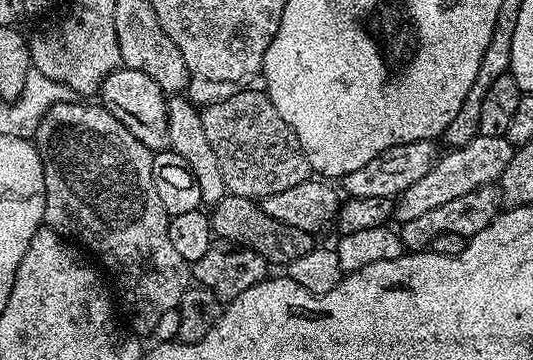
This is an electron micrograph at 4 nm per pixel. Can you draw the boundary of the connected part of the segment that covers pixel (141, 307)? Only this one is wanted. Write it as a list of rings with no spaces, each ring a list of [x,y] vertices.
[[[71,101],[66,103],[56,103],[52,105],[47,112],[44,113],[43,119],[39,122],[39,127],[36,129],[32,142],[35,147],[38,148],[38,152],[40,153],[40,157],[42,158],[42,164],[44,165],[44,193],[46,194],[46,208],[44,209],[44,223],[45,226],[51,227],[56,234],[65,237],[67,240],[75,241],[74,239],[79,239],[80,242],[83,243],[84,246],[87,247],[88,250],[91,251],[92,254],[95,255],[96,258],[99,259],[100,262],[103,263],[104,266],[110,270],[110,275],[114,278],[114,287],[113,290],[116,292],[117,302],[120,304],[122,302],[122,307],[126,310],[126,319],[131,323],[133,330],[137,332],[139,336],[146,337],[149,336],[156,329],[156,321],[160,321],[160,316],[164,313],[168,313],[168,309],[172,309],[173,307],[177,307],[178,303],[182,299],[183,293],[185,293],[187,287],[191,286],[192,283],[192,267],[191,264],[188,264],[184,261],[184,257],[180,257],[180,253],[176,253],[176,248],[172,246],[172,241],[168,241],[168,225],[170,224],[170,215],[164,209],[164,205],[160,201],[159,195],[156,194],[156,185],[152,181],[152,161],[154,160],[154,155],[149,151],[146,146],[140,141],[136,141],[136,137],[132,137],[132,133],[128,133],[128,129],[124,129],[124,125],[120,125],[120,121],[116,121],[116,117],[112,117],[112,113],[108,113],[108,109],[104,106],[99,105],[97,102],[90,103],[94,101]]]

